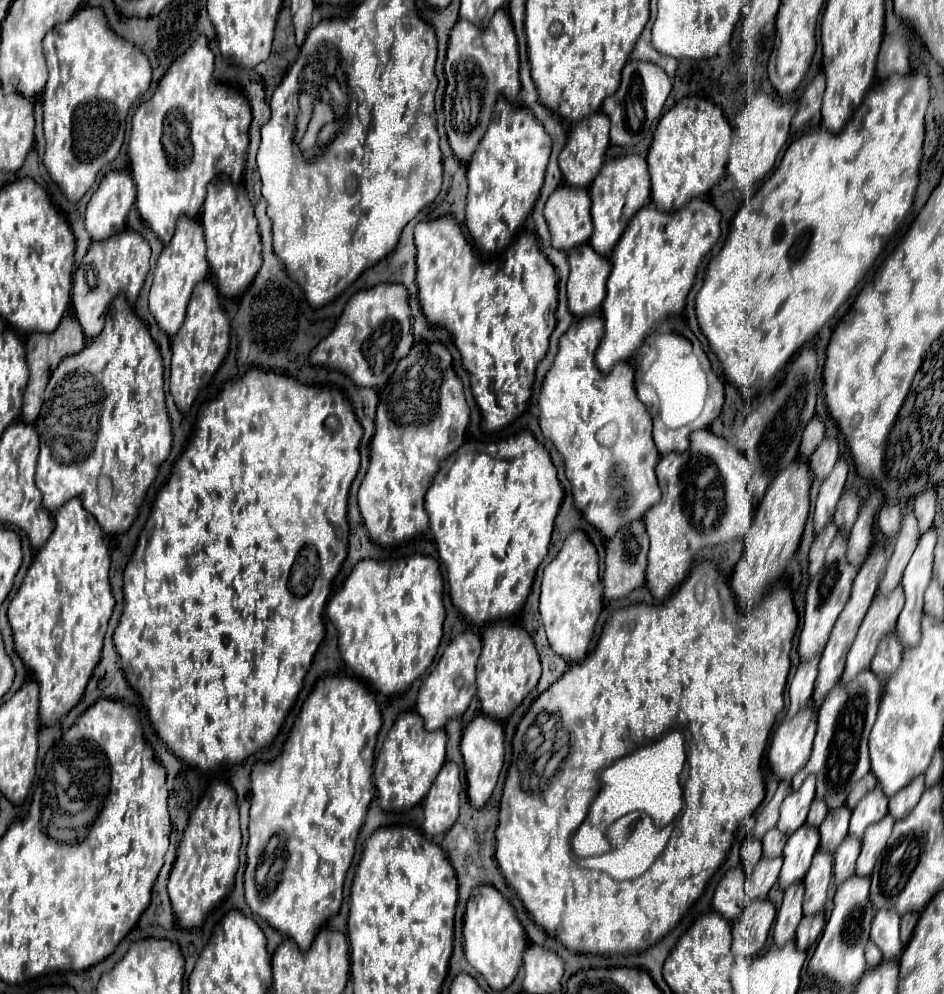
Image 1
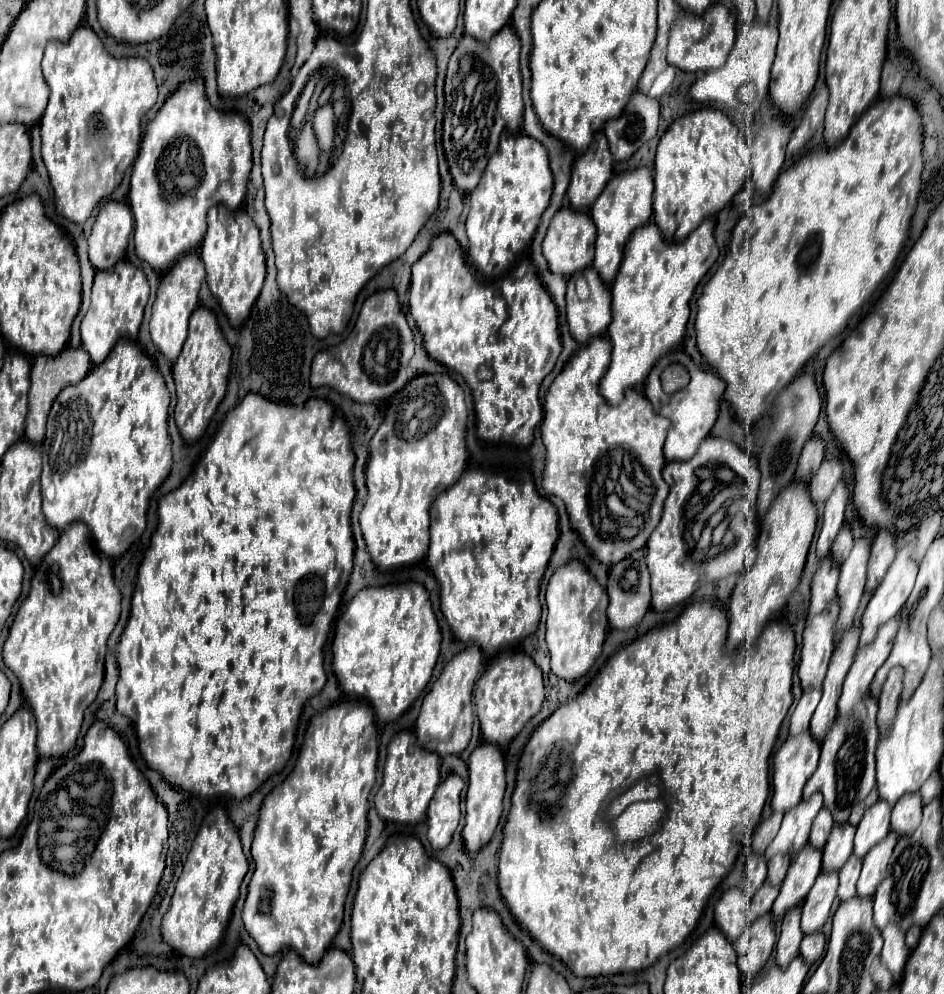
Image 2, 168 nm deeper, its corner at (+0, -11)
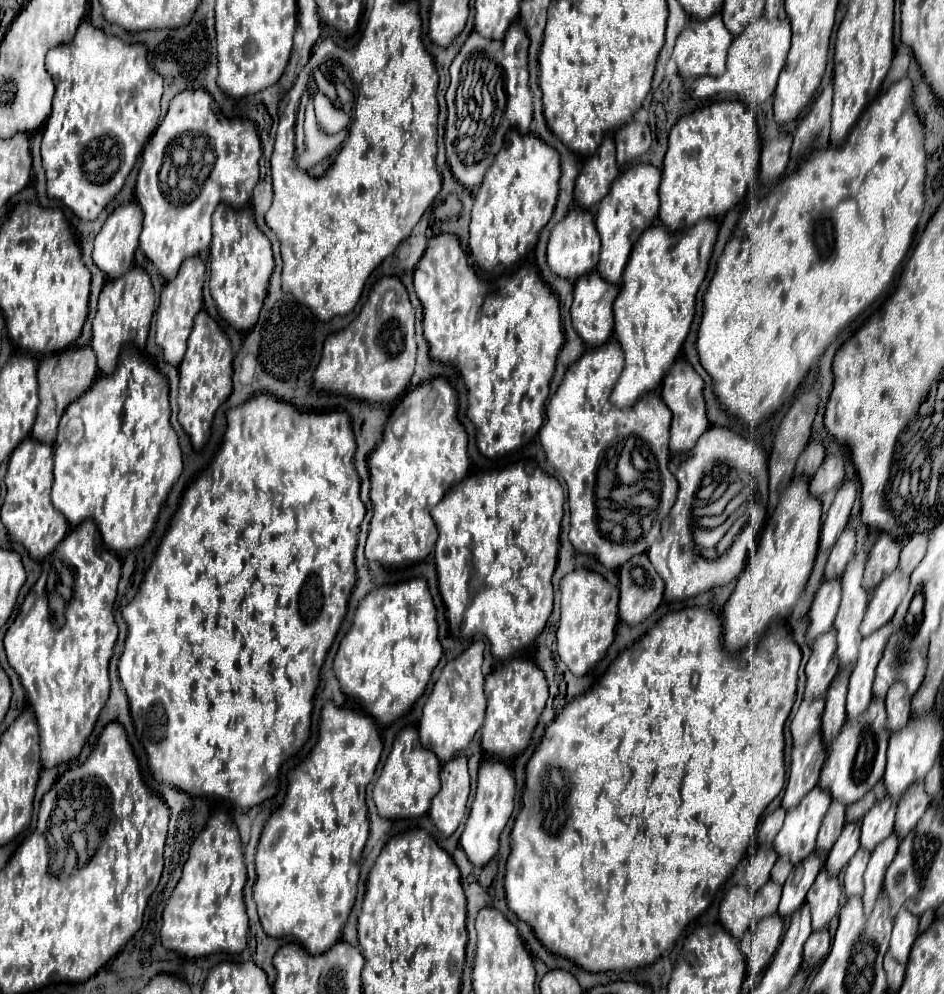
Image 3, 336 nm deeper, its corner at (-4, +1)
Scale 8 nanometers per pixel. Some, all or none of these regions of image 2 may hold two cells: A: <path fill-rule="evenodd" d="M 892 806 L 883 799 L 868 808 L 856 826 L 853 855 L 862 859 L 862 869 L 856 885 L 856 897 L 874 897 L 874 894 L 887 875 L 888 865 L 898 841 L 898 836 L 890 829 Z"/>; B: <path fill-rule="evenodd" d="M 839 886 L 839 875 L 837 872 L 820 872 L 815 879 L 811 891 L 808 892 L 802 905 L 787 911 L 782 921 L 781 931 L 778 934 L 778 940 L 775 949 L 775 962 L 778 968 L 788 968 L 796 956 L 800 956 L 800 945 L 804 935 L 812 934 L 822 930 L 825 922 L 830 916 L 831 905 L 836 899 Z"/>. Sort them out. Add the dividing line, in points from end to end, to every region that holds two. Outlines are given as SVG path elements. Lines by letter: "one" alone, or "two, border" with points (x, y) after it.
A: two, border (890, 829), (883, 839), (862, 859)
B: two, border (802, 905), (799, 925), (804, 934)

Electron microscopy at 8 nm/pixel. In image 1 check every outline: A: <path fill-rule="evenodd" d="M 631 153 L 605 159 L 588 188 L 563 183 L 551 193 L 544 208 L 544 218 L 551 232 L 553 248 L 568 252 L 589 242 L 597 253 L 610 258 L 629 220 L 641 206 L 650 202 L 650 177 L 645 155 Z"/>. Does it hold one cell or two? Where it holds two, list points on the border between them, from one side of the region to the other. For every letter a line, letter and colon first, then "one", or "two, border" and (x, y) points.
A: two, border (588, 188), (591, 201), (589, 216), (592, 222), (589, 241)

